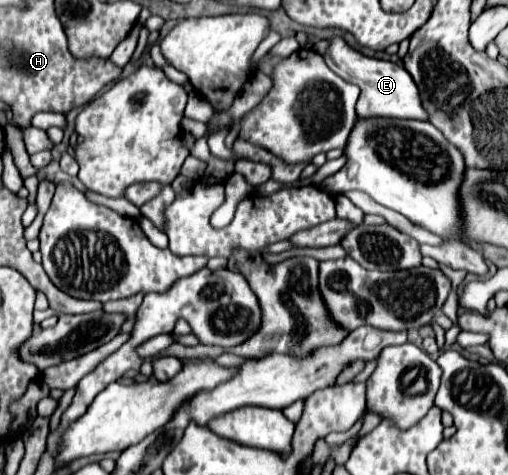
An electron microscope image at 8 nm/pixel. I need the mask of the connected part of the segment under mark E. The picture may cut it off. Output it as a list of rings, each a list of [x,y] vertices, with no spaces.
[[[330,37],[328,39],[328,49],[322,55],[326,65],[338,73],[344,81],[358,85],[360,87],[360,99],[356,103],[356,113],[358,117],[396,117],[396,119],[428,119],[426,111],[422,109],[420,103],[420,93],[418,87],[414,85],[410,73],[392,63],[392,61],[382,61],[374,57],[366,57],[358,51],[354,51],[342,37]]]

